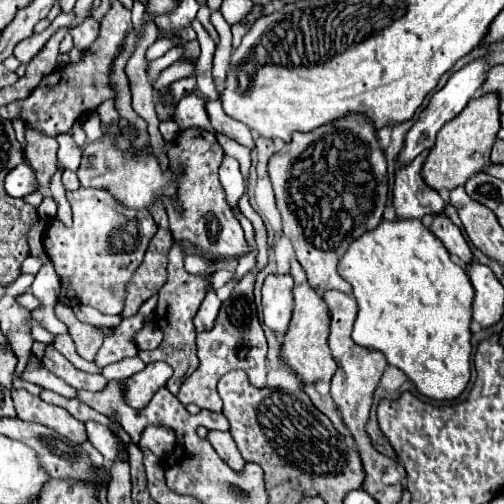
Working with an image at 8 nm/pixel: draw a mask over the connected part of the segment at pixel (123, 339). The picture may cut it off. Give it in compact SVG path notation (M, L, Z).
M151 297L149 301L143 303L143 307L139 309L137 315L123 319L117 327L113 327L111 335L104 338L101 349L97 351L93 363L97 367L105 367L105 365L121 361L125 357L135 357L139 349L137 349L133 337L143 327L143 319L153 315L153 309L149 309L149 307L155 307L155 305L157 305L157 297Z

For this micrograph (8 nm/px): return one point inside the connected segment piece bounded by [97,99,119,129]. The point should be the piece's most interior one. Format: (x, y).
(107, 111)

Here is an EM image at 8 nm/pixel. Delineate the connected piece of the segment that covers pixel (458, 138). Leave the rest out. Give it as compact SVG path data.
M483 93L475 99L471 99L467 103L467 107L463 109L463 113L459 113L459 117L455 117L455 121L449 121L441 131L439 137L433 145L433 149L429 151L425 165L423 165L423 179L429 187L433 187L435 191L441 189L455 189L467 183L467 179L475 177L477 173L483 173L491 161L491 147L497 139L497 131L499 131L499 95L497 93Z

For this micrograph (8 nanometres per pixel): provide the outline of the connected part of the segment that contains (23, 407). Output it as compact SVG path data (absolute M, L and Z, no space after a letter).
M17 389L13 393L13 403L19 419L23 421L37 421L45 427L51 427L73 443L83 443L87 439L83 423L77 421L71 413L67 413L63 407L45 403L41 397L35 397L25 389Z

